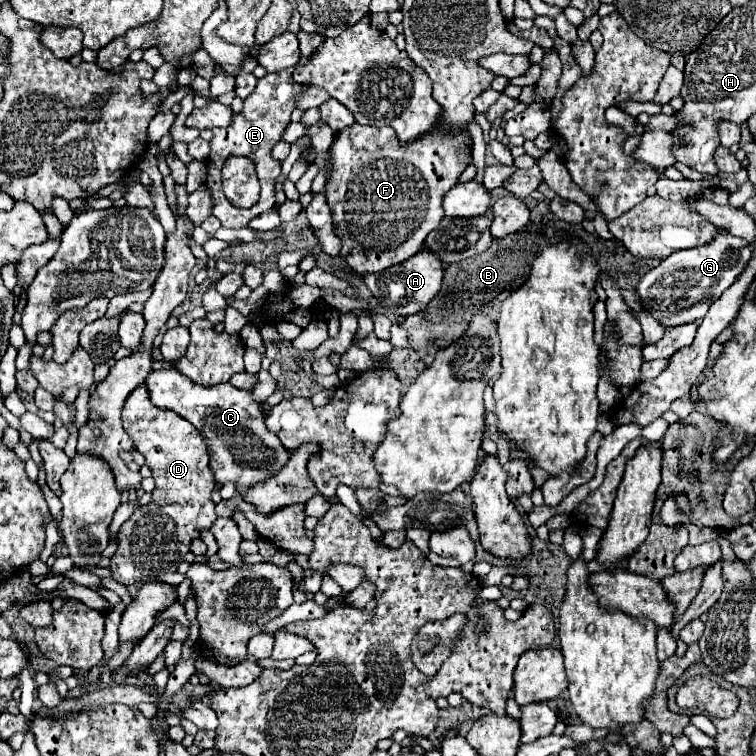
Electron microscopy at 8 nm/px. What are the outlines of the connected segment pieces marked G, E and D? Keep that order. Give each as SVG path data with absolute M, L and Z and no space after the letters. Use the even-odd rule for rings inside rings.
M717 231L717 239L713 239L713 243L669 255L669 259L661 261L655 269L647 271L635 289L641 297L645 311L665 327L701 321L709 305L717 301L721 293L729 285L733 285L733 281L747 267L751 253L753 247L749 247L745 239L725 235L725 231Z
M291 69L279 71L279 73L269 73L263 79L259 79L255 91L245 99L245 105L241 109L241 113L233 115L233 121L229 127L225 129L213 129L213 139L211 139L211 153L207 159L207 187L211 191L213 197L213 215L221 221L223 227L231 227L231 229L239 229L245 227L251 219L255 219L257 215L273 209L275 205L275 179L281 173L281 163L277 159L271 157L271 149L275 147L275 143L281 141L287 125L291 123L291 113L295 109L295 103L299 101L299 97L307 91L307 85L295 83L291 79ZM233 156L247 156L255 165L257 176L261 182L261 191L257 205L253 205L251 209L237 209L233 207L223 191L221 191L221 167L223 163Z
M139 385L133 395L125 401L123 413L123 427L129 433L129 437L135 443L135 449L145 455L145 463L153 473L155 479L155 489L153 497L143 509L135 509L135 513L123 523L119 531L119 547L115 555L111 557L111 575L115 581L121 585L133 585L139 579L157 579L163 573L177 571L177 567L183 563L183 557L189 553L191 539L199 537L201 529L209 529L213 521L217 519L215 515L215 503L211 501L211 491L215 487L215 477L209 467L209 449L205 439L199 435L199 431L185 419L181 419L177 413L171 411L157 411L149 403L149 395L145 395L145 387Z

